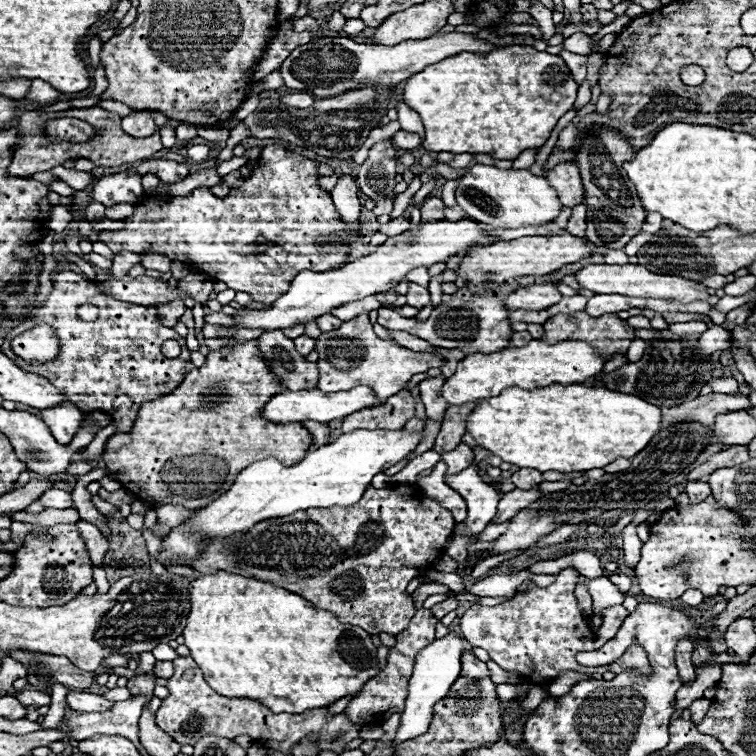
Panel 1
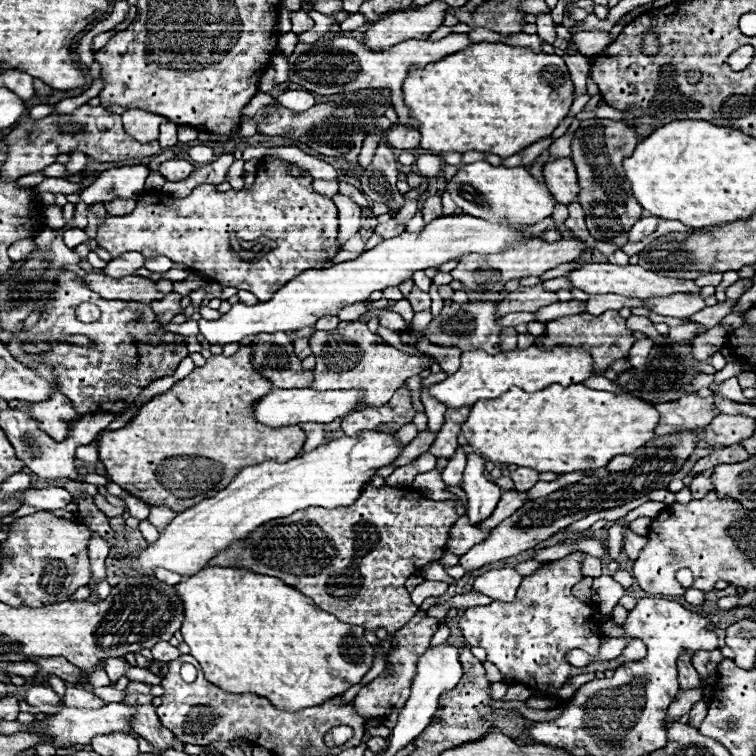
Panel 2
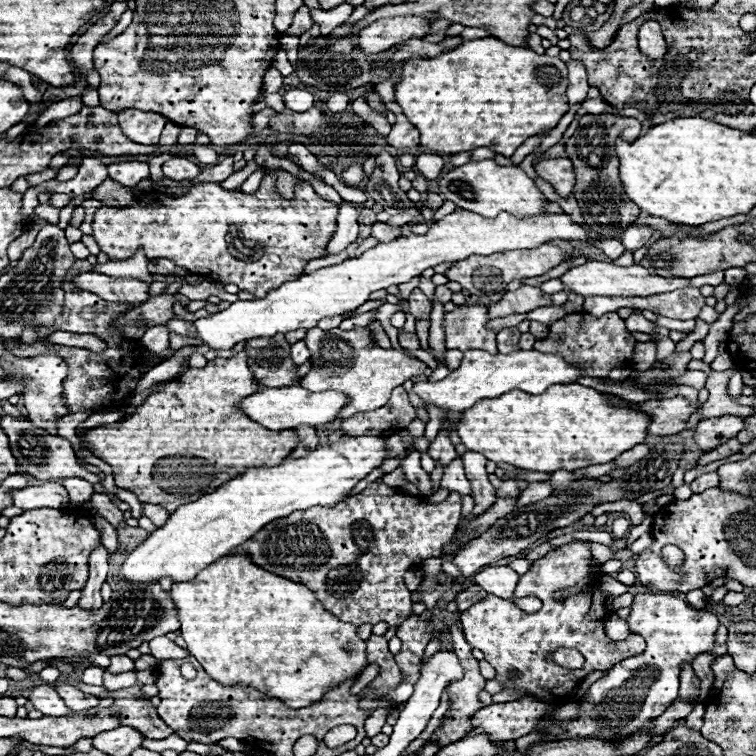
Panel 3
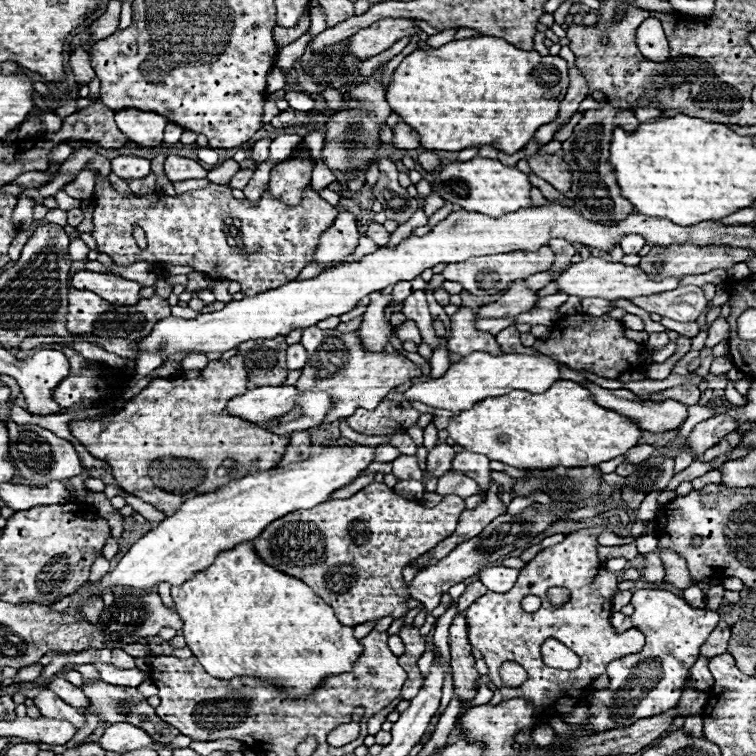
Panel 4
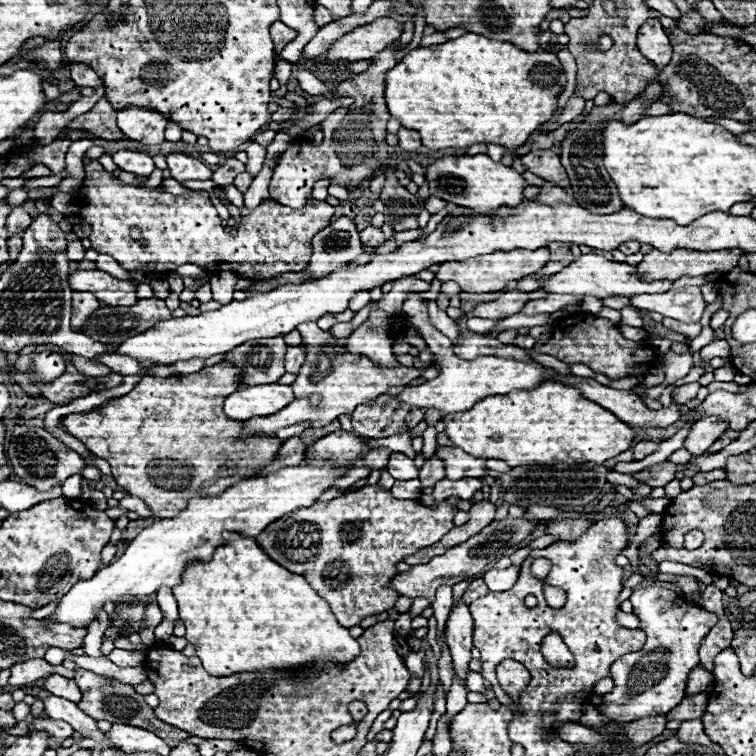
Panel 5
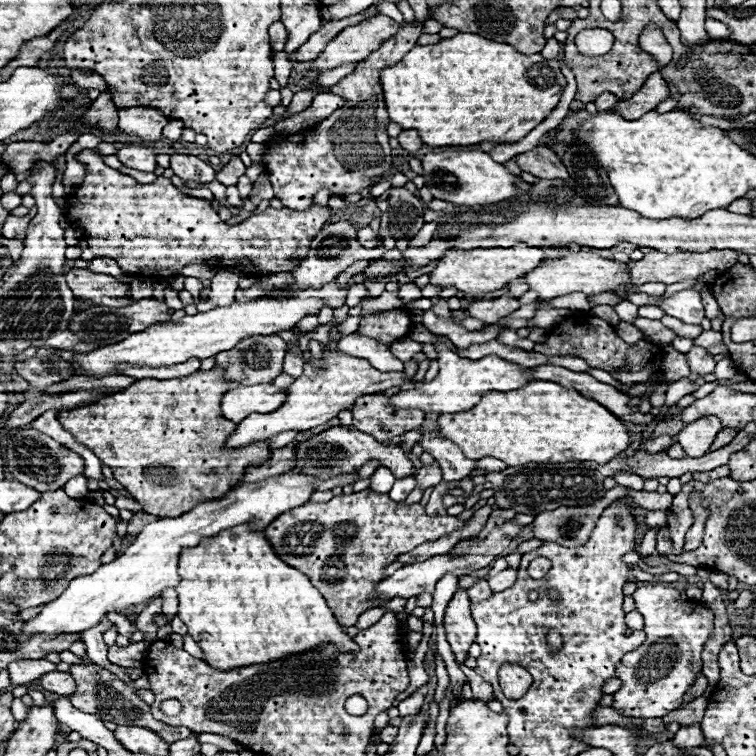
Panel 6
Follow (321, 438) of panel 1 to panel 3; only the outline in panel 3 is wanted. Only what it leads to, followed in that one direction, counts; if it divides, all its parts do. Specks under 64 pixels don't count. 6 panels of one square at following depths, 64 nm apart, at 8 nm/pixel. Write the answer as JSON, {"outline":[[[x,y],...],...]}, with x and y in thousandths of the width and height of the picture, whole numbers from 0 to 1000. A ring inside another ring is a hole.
{"outline":[[[399,561],[399,563],[392,566],[392,571],[394,571],[394,577],[397,577],[397,587],[394,587],[394,593],[384,601],[384,606],[397,606],[397,603],[407,601],[410,595],[415,595],[415,593],[421,590],[418,563],[405,563],[405,561]]]}

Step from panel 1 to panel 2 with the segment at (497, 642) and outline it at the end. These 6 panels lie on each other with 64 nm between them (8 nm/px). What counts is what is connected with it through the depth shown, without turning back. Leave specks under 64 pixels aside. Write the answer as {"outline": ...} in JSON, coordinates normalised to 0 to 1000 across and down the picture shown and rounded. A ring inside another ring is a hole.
{"outline":[[[759,730],[743,741],[725,743],[704,762],[693,762],[680,796],[653,794],[646,802],[624,802],[608,817],[608,833],[619,854],[640,857],[646,873],[661,884],[667,897],[677,897],[722,923],[728,923],[746,899],[762,892],[815,886],[825,876],[847,876],[854,868],[849,847],[839,844],[825,862],[807,876],[786,876],[772,884],[762,884],[749,873],[749,865],[759,857],[788,868],[796,849],[796,815],[783,799],[770,799],[757,788],[757,775],[770,767],[767,741],[770,730]]]}

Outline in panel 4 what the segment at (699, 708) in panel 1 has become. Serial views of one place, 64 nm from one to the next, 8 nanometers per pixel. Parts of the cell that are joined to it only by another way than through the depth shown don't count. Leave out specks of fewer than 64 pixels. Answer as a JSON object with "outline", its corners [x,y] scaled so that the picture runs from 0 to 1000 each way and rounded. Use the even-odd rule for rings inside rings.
{"outline":[[[907,947],[907,958],[905,958],[905,968],[918,974],[918,976],[929,976],[929,947]]]}

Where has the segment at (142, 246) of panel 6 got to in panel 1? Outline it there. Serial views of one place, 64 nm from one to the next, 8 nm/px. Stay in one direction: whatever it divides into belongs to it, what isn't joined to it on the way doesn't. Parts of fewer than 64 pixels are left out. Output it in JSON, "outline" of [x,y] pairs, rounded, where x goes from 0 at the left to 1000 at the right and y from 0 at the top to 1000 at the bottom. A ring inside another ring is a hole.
{"outline":[[[349,193],[339,220],[331,225],[331,235],[323,238],[320,246],[304,251],[299,262],[280,259],[275,249],[262,249],[249,259],[228,262],[225,267],[214,267],[214,272],[209,272],[216,262],[225,261],[189,262],[179,271],[177,283],[164,291],[164,304],[132,307],[132,317],[151,333],[204,333],[217,336],[225,344],[251,349],[257,357],[267,357],[280,368],[299,373],[302,381],[312,386],[328,386],[339,399],[347,402],[360,402],[365,394],[370,394],[397,357],[442,357],[444,352],[452,352],[458,347],[460,323],[471,310],[468,302],[466,307],[458,307],[437,254],[421,246],[421,214],[384,201],[376,193]],[[333,323],[357,323],[357,331],[328,331]]]}

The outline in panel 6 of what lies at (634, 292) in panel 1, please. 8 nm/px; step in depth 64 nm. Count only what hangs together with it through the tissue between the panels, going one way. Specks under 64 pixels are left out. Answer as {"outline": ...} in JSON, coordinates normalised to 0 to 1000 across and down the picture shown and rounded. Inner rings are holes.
{"outline":[[[770,331],[757,333],[754,339],[746,339],[746,341],[733,341],[733,344],[722,341],[722,344],[717,344],[717,349],[709,357],[698,360],[693,368],[701,376],[701,384],[714,389],[714,397],[730,397],[735,392],[749,392],[757,386],[772,386],[775,392],[810,386],[810,384],[825,384],[828,389],[854,386],[862,392],[876,392],[881,386],[881,376],[873,376],[873,373],[857,373],[852,378],[836,378],[833,362],[831,362],[831,349],[804,344],[804,341],[796,341],[786,333],[770,333]]]}

